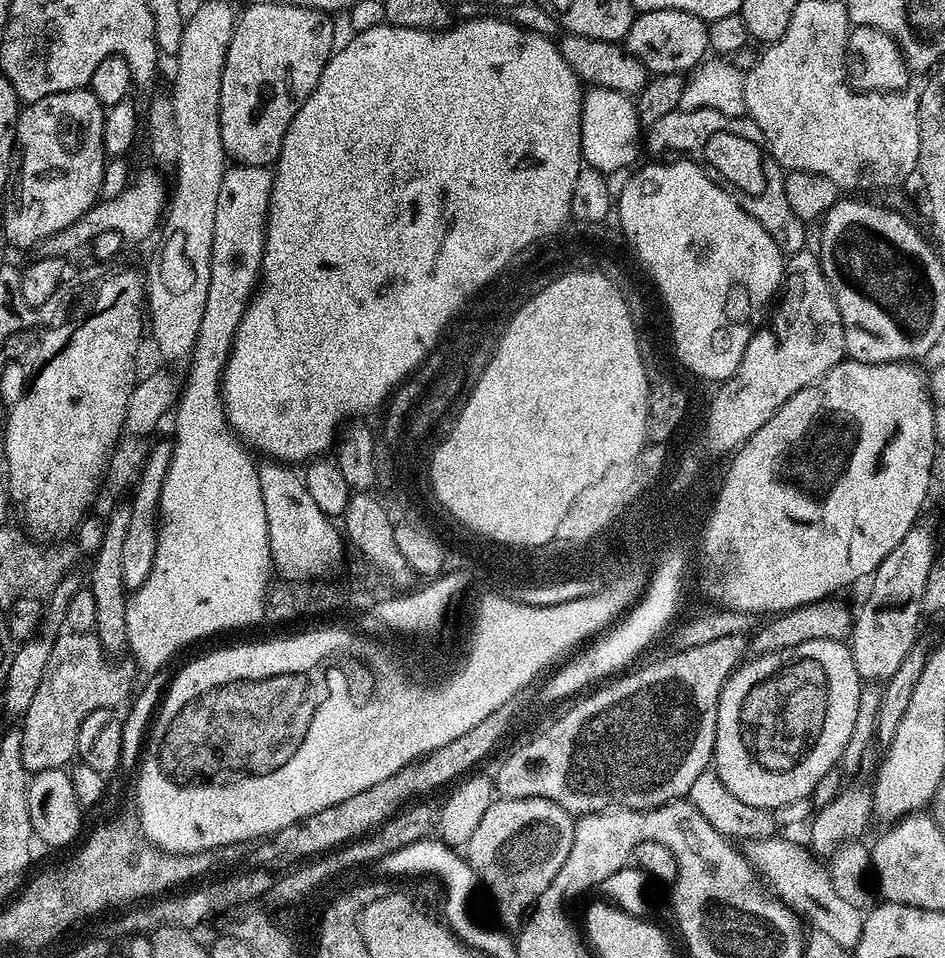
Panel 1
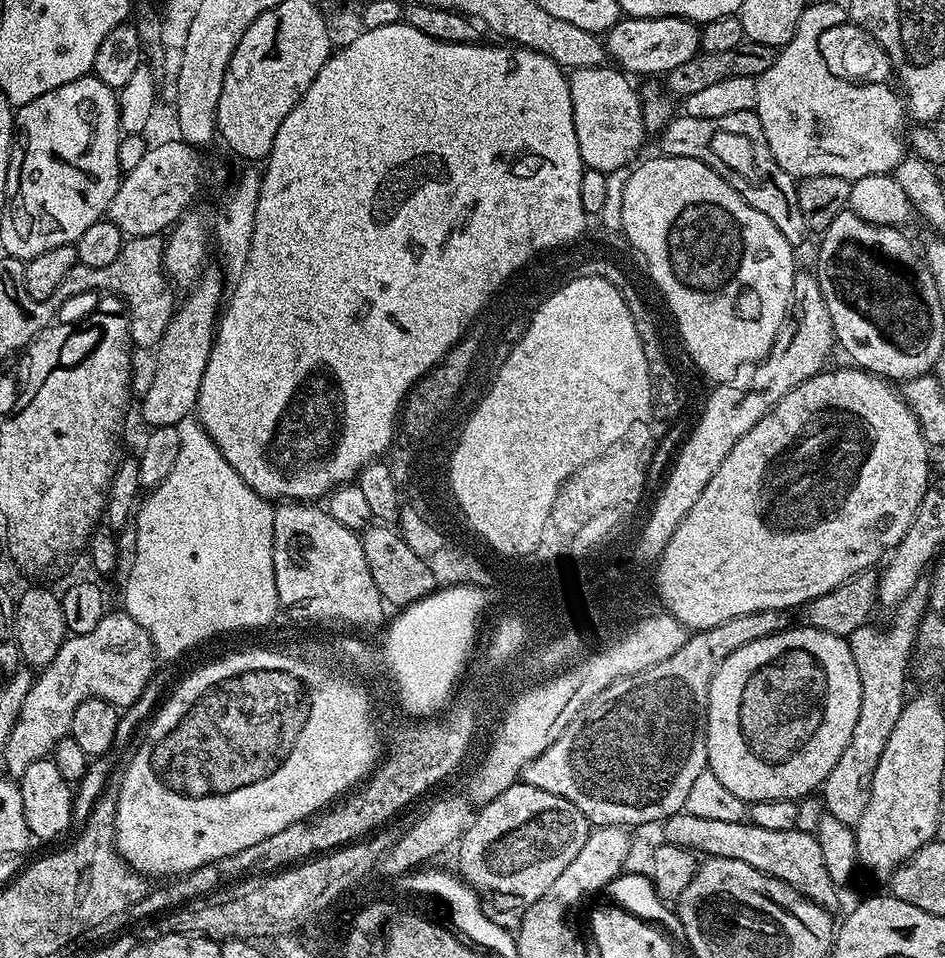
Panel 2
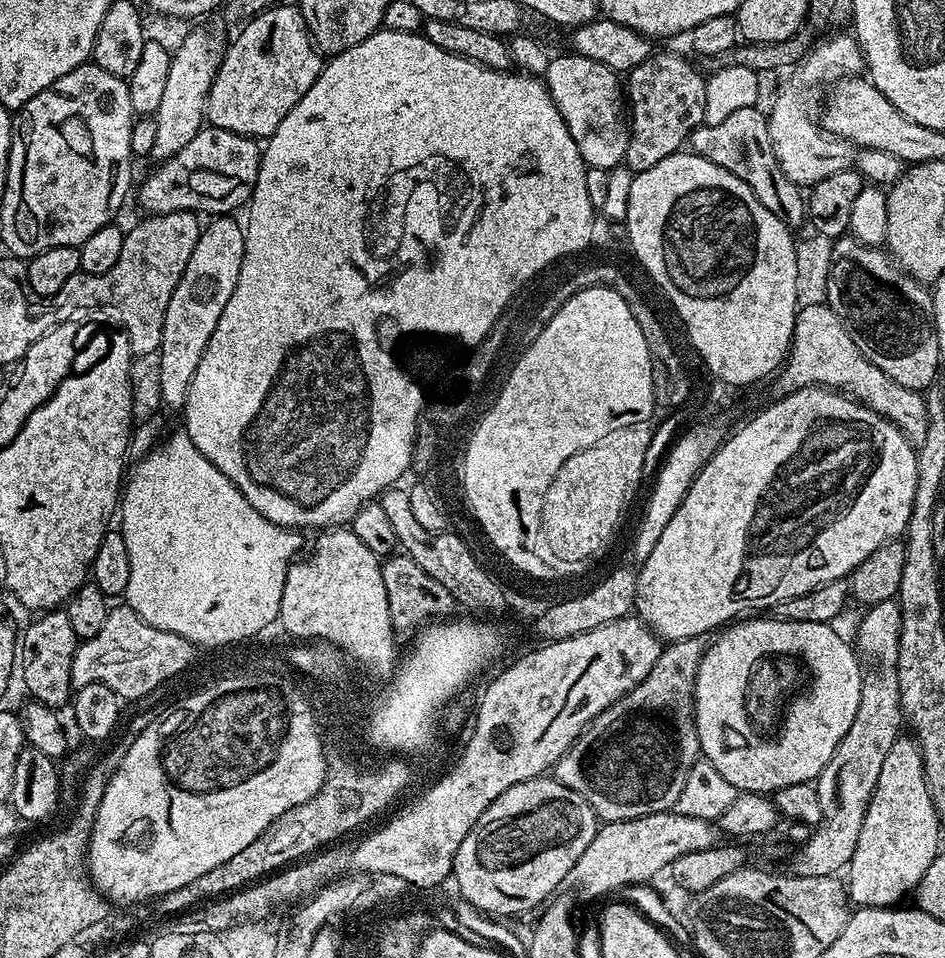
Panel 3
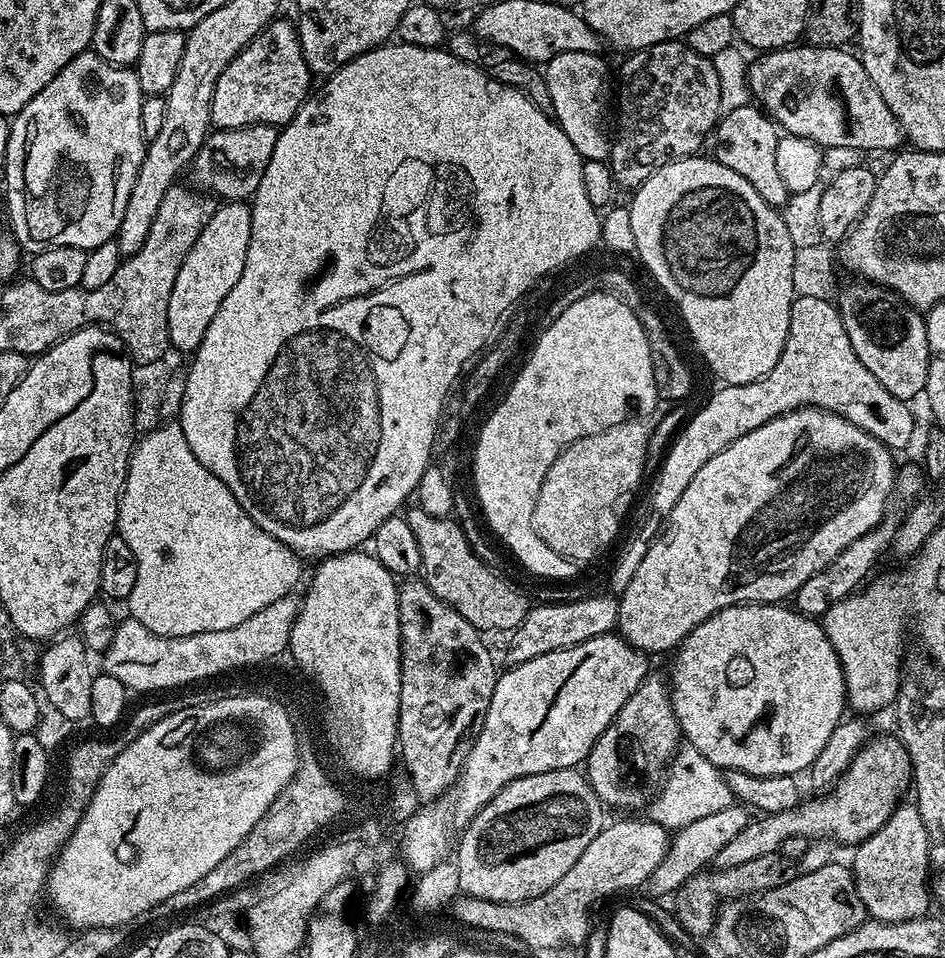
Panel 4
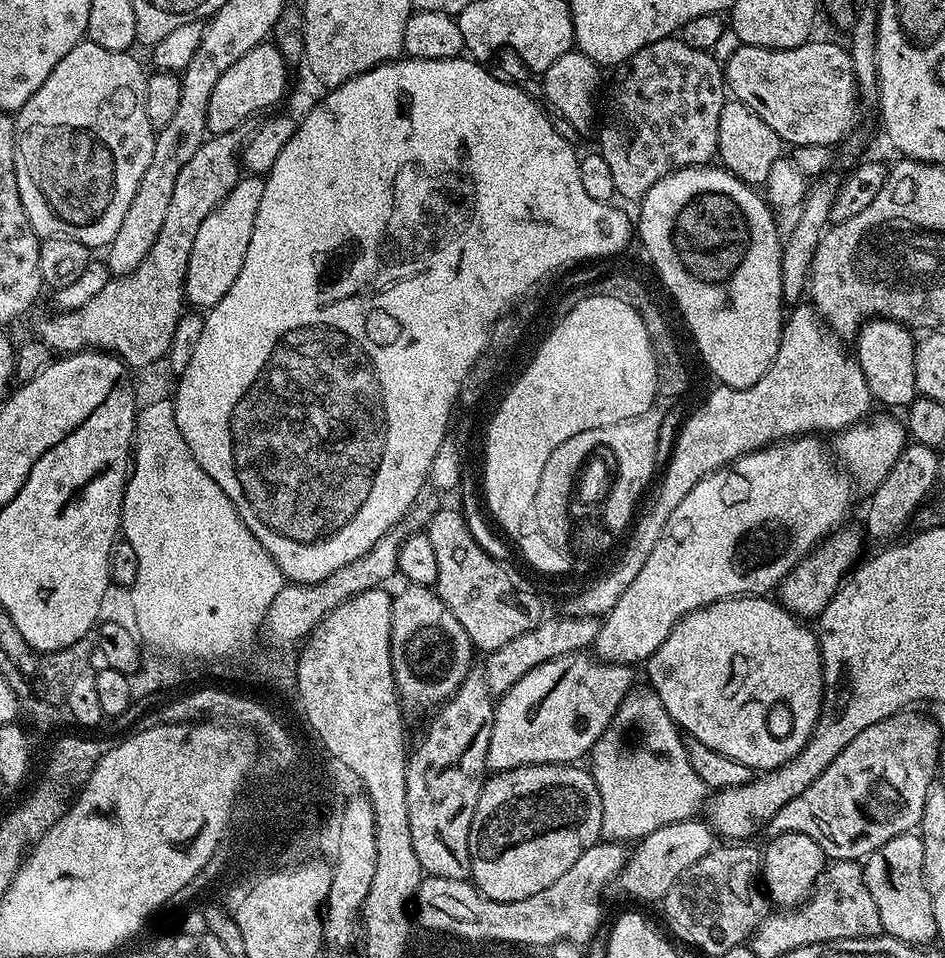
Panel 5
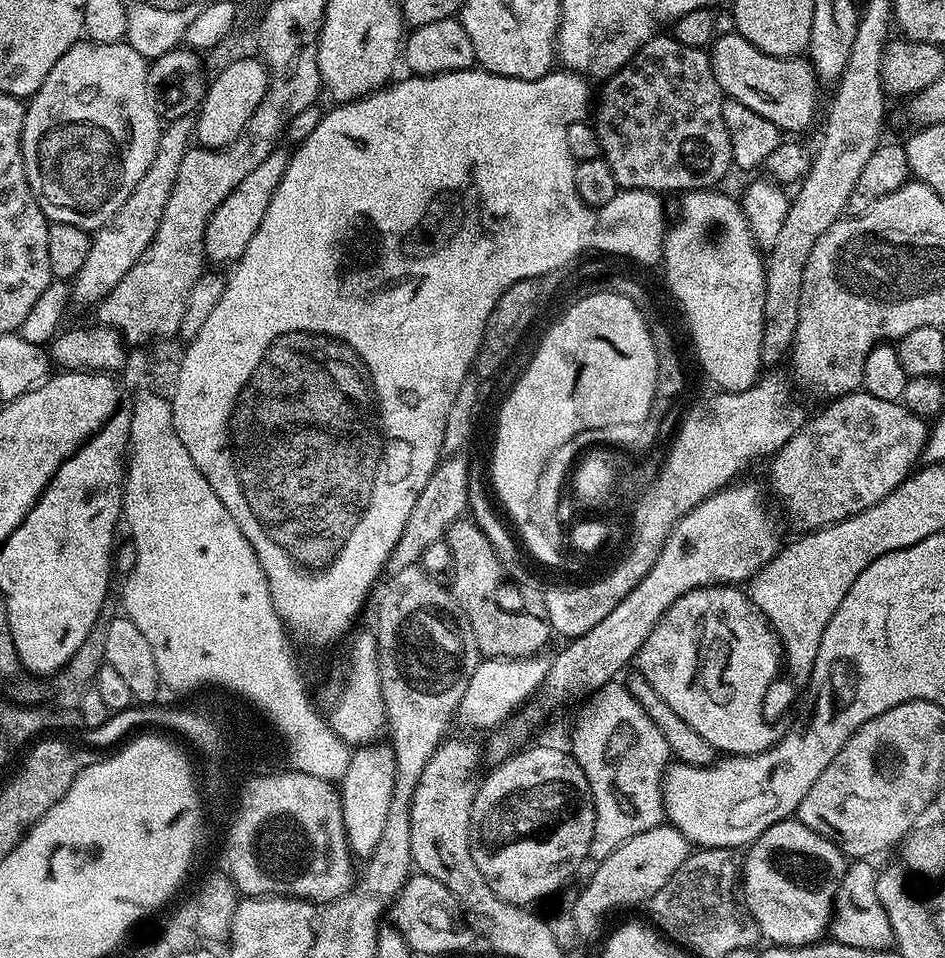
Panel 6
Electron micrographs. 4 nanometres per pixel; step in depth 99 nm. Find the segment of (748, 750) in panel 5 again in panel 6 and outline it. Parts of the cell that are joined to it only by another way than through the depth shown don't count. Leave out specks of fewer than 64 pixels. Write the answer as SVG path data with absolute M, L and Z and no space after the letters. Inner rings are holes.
M743 587L695 588L682 594L682 598L675 600L662 614L662 618L658 618L654 630L650 630L650 634L646 634L646 642L642 642L642 646L636 651L634 664L646 678L646 682L650 682L650 686L654 686L654 694L658 694L658 698L662 698L662 702L666 702L670 706L670 710L674 710L674 714L678 714L678 718L682 718L682 722L686 722L686 726L694 726L694 730L698 730L698 734L702 734L702 738L706 738L706 742L710 742L710 746L715 748L717 753L730 756L749 756L765 752L767 748L772 747L774 740L773 737L768 737L770 724L764 718L764 699L768 693L768 687L781 675L782 645L779 636L772 629L772 625L768 623L768 619L752 605L752 600Z

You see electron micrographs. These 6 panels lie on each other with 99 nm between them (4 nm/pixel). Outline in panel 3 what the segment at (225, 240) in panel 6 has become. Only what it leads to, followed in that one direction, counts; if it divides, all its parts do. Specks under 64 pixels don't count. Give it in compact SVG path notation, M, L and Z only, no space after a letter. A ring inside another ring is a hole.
M220 214L203 225L198 246L194 246L194 254L190 254L190 262L186 262L186 270L174 286L174 294L170 294L170 306L166 306L166 318L162 326L162 342L158 359L160 359L159 403L168 408L183 409L190 382L194 378L194 370L198 370L198 362L202 362L202 354L210 342L210 334L214 334L214 326L218 326L218 318L222 318L222 310L226 310L226 302L230 302L230 294L234 294L234 286L238 286L238 274L242 270L244 257L244 228L228 214Z

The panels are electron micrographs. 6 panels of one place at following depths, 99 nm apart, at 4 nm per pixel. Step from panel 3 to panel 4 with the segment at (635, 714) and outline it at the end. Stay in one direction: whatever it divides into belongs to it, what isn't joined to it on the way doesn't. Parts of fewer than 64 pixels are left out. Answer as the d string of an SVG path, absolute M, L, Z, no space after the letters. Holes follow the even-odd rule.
M650 674L594 742L586 761L588 784L609 809L643 809L660 791L666 769L681 743L680 723L670 703L669 685Z

